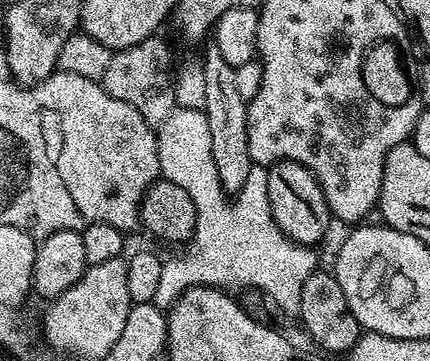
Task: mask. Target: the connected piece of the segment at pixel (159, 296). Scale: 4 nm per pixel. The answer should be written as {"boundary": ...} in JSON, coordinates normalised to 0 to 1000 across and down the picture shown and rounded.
{"boundary":[[[407,294],[400,316],[365,346],[367,382],[367,474],[374,496],[405,504],[430,526],[456,571],[456,632],[447,662],[442,701],[426,720],[393,720],[379,729],[372,748],[372,784],[363,801],[363,825],[353,837],[363,850],[391,859],[423,812],[442,798],[593,798],[612,809],[656,864],[691,867],[698,848],[698,812],[707,803],[707,781],[728,753],[742,751],[740,709],[728,684],[693,676],[670,662],[642,626],[642,604],[633,604],[633,571],[623,571],[623,474],[616,463],[595,460],[577,482],[577,504],[560,532],[537,546],[512,515],[512,488],[502,482],[502,449],[493,449],[493,380],[484,363],[484,327],[467,296],[423,299]]]}

